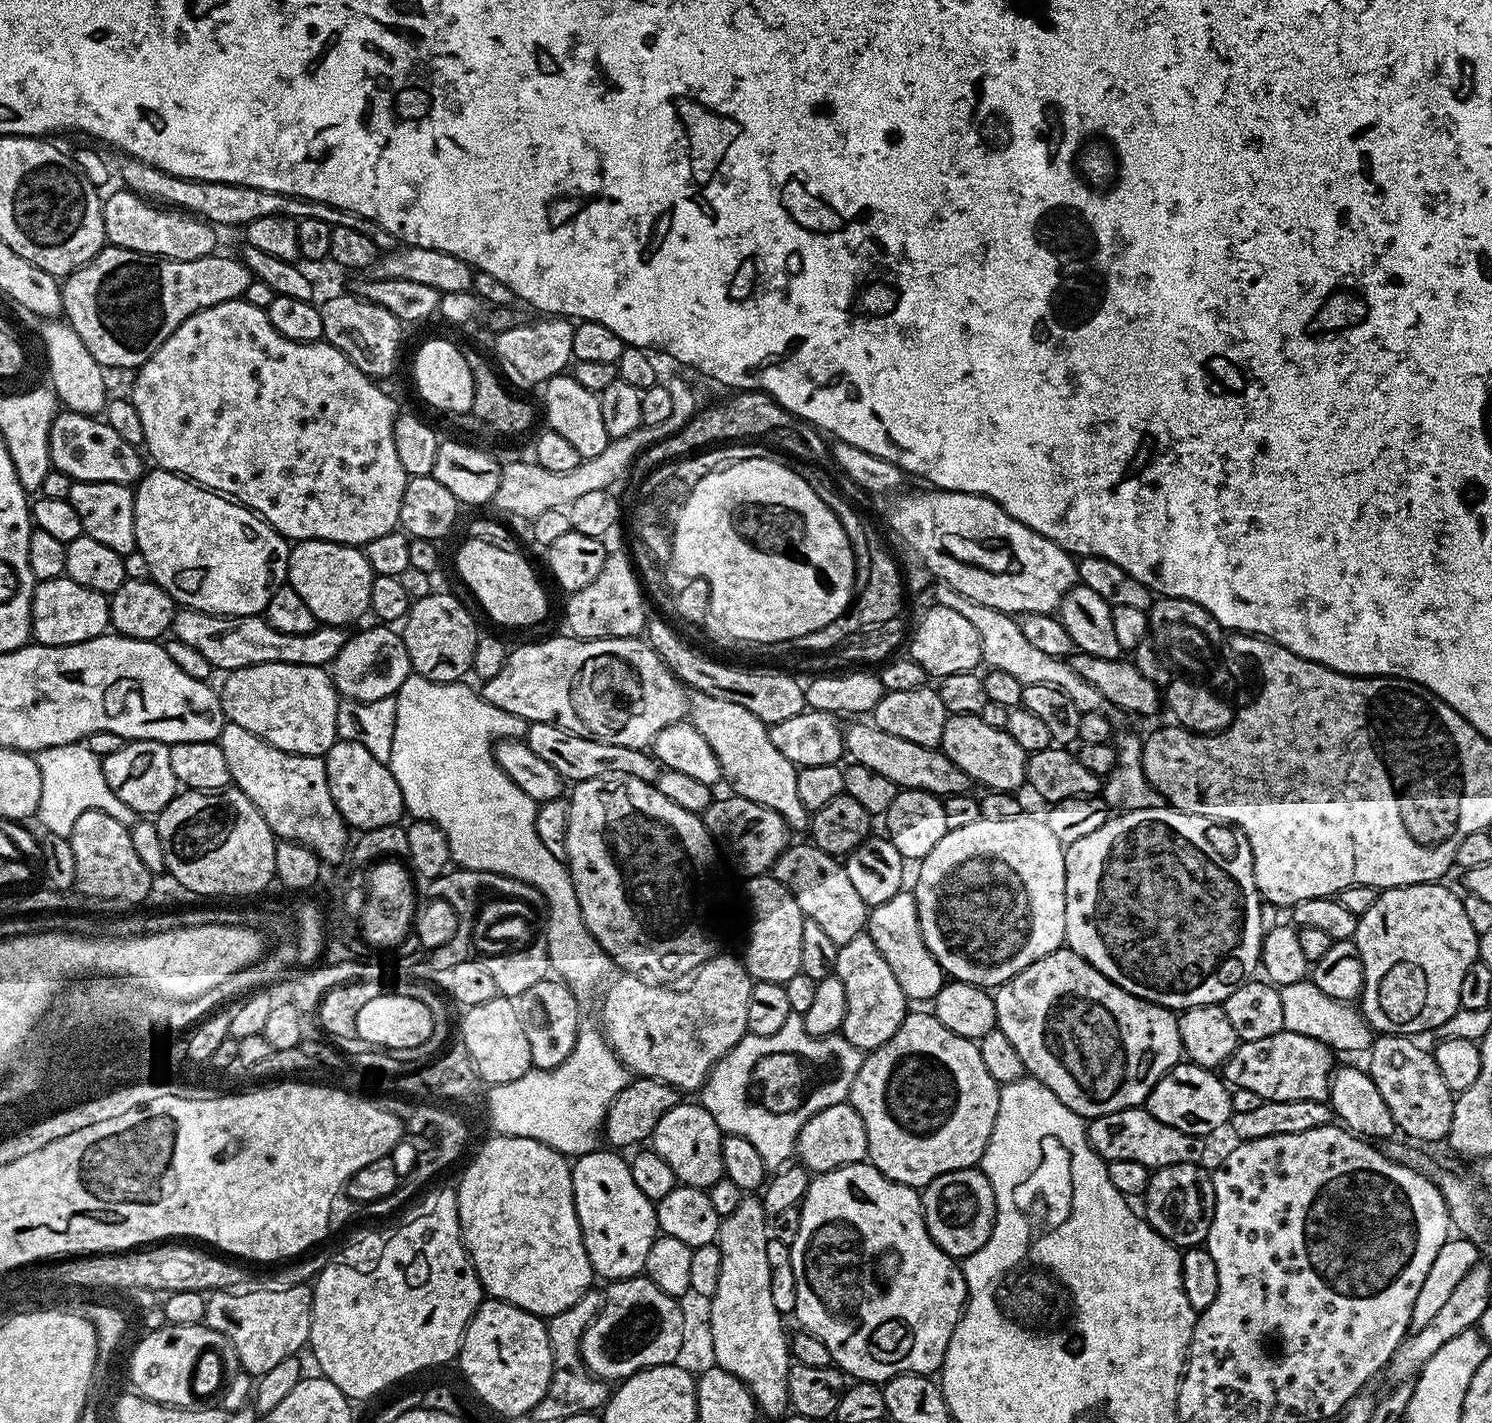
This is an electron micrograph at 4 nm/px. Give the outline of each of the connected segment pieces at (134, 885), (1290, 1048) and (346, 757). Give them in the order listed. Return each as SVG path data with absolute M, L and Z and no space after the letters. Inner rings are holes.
M86 810L86 814L78 814L78 822L74 822L74 830L67 838L70 850L74 850L75 891L92 900L113 900L116 906L143 905L140 903L152 892L154 874L142 866L142 858L138 858L134 842L130 842L129 825L105 812Z
M1279 1032L1270 1038L1237 1043L1234 1054L1222 1065L1222 1076L1232 1088L1254 1090L1261 1101L1306 1102L1329 1099L1332 1091L1334 1053L1321 1040L1306 1034Z
M337 739L323 761L330 786L330 798L334 798L334 806L338 806L349 829L374 830L378 826L401 823L400 815L403 817L406 812L402 790L398 782L394 782L394 774L388 765L378 762L378 758L374 758L366 746Z

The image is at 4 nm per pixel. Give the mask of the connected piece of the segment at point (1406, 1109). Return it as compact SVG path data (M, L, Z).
M1377 1035L1366 1053L1366 1071L1374 1086L1378 1086L1378 1094L1382 1094L1386 1106L1390 1106L1397 1129L1401 1133L1404 1131L1403 1135L1409 1141L1425 1145L1435 1140L1444 1142L1448 1139L1450 1122L1454 1118L1454 1093L1450 1086L1446 1086L1442 1074L1438 1074L1435 1055L1429 1049L1427 1052L1419 1048L1416 1042L1410 1036Z

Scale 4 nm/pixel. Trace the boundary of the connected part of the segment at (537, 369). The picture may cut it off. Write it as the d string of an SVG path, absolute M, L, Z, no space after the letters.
M568 318L540 319L544 320L538 321L537 324L525 322L519 324L517 328L495 333L497 360L495 363L498 365L503 379L513 389L532 388L535 384L543 386L550 378L561 375L573 363L573 321Z

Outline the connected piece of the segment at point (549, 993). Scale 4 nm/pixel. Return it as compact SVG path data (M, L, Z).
M545 978L534 983L534 986L527 987L522 994L514 998L518 1022L522 1022L522 1031L526 1034L526 1042L530 1045L530 1058L534 1068L553 1068L570 1056L570 1050L574 1050L574 1042L580 1029L580 1004L575 992L559 978Z

